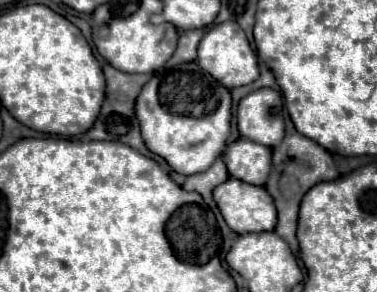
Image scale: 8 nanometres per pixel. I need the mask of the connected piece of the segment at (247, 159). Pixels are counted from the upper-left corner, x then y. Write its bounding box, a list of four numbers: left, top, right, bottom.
[222,138,272,186]

